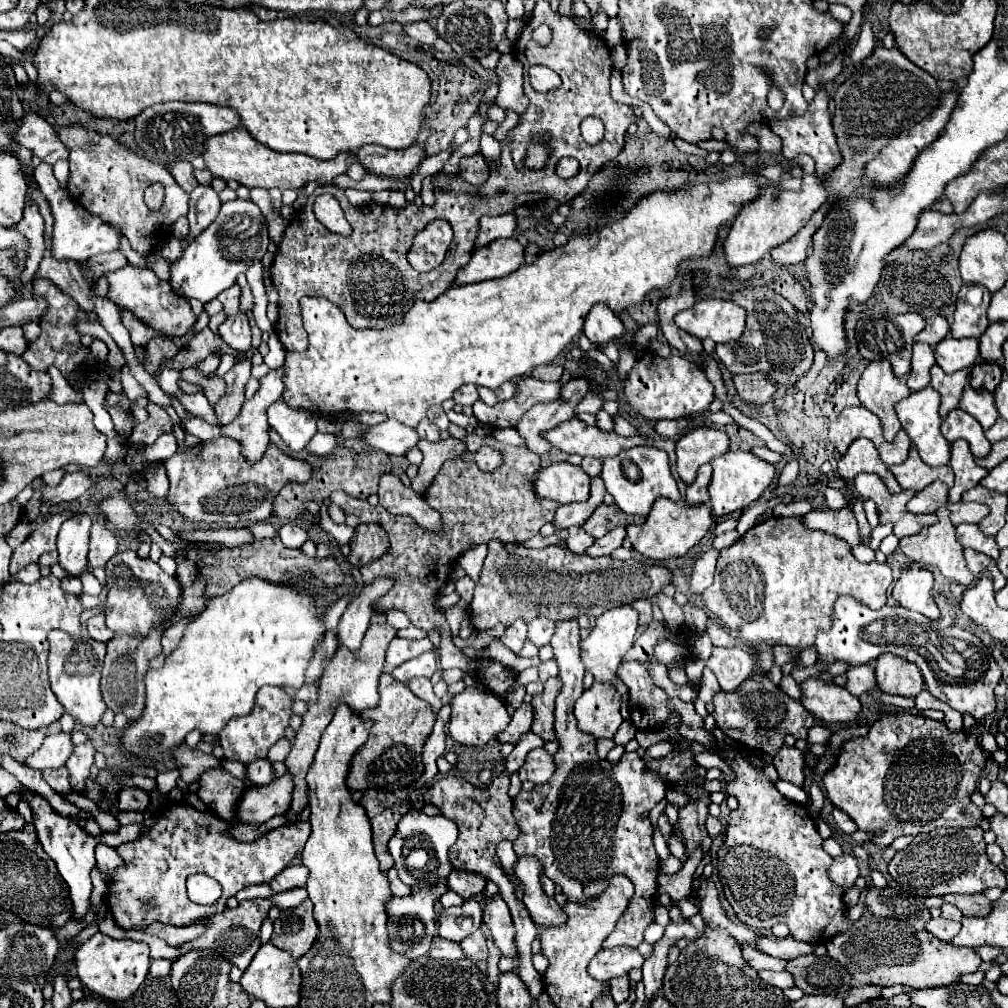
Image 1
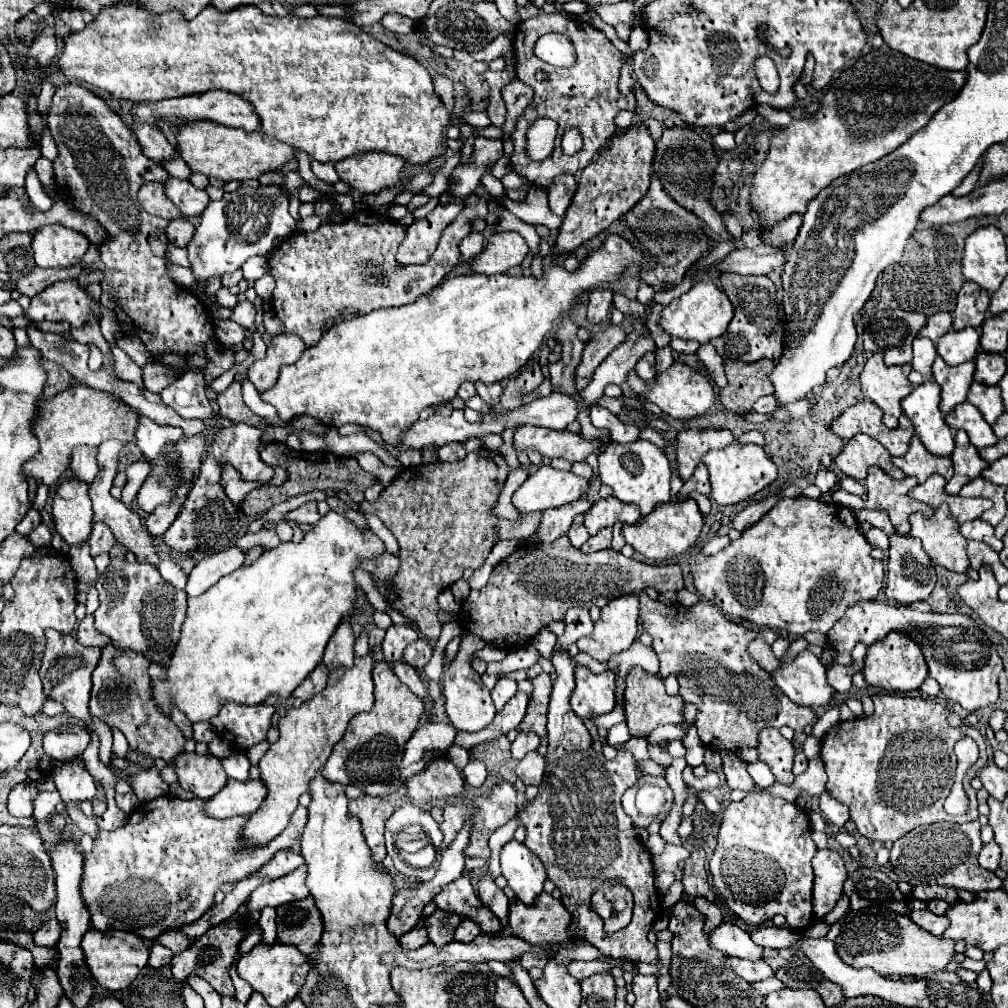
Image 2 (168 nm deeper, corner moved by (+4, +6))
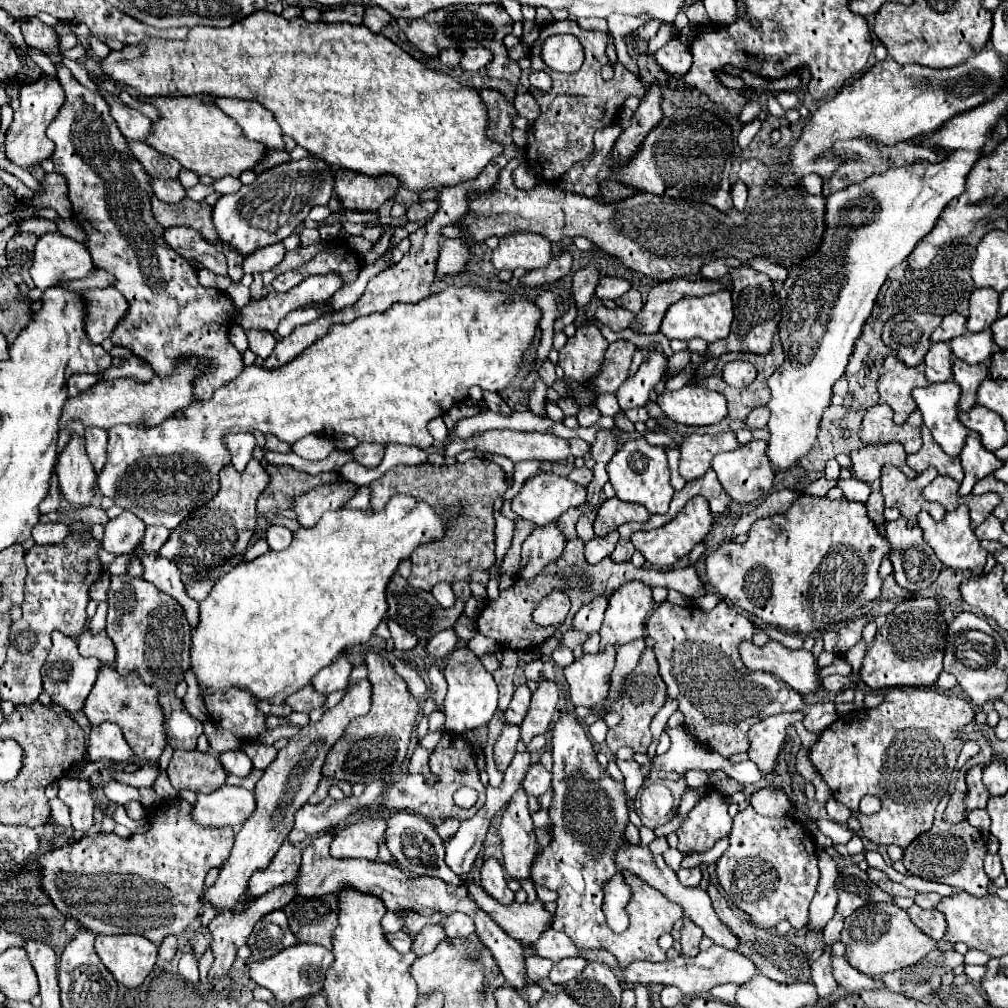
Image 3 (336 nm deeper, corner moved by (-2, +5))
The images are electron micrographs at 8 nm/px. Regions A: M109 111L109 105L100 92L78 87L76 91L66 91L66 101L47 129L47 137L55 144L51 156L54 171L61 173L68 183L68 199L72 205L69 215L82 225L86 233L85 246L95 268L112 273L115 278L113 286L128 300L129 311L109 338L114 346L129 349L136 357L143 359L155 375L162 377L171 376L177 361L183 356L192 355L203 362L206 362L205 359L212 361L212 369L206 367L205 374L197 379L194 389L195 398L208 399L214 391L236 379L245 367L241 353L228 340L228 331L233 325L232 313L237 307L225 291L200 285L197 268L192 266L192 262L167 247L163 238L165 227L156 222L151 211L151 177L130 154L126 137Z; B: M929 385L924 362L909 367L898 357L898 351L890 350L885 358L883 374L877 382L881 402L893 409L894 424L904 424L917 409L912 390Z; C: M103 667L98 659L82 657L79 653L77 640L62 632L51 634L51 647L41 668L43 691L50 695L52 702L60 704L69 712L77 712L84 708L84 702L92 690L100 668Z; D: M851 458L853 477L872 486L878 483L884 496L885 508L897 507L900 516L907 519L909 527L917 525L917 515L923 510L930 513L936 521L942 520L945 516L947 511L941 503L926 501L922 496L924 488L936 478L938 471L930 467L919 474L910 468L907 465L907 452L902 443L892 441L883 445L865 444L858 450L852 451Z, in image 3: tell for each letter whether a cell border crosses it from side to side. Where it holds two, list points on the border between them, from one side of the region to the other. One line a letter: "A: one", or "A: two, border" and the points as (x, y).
A: one
B: one
C: one
D: two, border (918, 473), (915, 477), (910, 478), (897, 466), (887, 463), (880, 470), (878, 482)

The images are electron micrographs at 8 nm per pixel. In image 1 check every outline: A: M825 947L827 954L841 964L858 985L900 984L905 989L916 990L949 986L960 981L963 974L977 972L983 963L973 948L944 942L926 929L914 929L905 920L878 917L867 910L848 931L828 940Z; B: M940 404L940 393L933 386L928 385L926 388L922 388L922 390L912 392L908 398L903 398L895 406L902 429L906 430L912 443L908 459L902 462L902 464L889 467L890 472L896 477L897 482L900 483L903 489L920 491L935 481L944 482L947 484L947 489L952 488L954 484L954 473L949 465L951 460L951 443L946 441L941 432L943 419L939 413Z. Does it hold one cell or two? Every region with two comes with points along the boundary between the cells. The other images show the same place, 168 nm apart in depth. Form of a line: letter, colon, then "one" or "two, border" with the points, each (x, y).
A: one
B: two, border (912, 443), (919, 456), (930, 465), (948, 465)

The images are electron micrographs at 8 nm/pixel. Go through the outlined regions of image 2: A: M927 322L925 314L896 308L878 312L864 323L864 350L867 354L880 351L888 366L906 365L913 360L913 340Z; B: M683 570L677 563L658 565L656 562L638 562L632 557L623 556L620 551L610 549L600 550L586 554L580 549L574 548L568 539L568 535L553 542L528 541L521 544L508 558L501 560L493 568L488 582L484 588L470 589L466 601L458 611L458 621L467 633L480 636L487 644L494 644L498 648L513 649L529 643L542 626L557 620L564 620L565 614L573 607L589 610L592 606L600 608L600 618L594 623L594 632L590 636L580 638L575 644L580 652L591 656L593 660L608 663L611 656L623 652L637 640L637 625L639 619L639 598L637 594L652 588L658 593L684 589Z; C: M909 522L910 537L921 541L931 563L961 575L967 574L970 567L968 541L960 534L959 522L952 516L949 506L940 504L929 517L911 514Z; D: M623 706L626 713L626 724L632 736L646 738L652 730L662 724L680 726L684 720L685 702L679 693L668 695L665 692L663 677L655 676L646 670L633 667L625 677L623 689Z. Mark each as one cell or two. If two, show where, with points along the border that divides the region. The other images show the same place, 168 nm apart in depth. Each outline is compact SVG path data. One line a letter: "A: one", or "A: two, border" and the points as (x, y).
A: one
B: two, border (636, 594), (629, 593), (610, 599), (601, 609)
C: one
D: one

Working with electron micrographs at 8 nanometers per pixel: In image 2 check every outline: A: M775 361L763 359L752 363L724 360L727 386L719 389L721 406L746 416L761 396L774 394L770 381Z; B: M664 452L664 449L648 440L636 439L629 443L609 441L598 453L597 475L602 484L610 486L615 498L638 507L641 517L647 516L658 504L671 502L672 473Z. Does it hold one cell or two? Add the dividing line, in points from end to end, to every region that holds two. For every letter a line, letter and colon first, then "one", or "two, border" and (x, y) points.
A: one
B: one

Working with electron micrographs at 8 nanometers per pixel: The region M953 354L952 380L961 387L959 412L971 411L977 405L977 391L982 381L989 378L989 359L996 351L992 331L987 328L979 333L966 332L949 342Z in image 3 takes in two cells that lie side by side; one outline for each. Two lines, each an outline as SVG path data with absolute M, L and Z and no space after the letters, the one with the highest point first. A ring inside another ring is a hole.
M987 328L979 333L966 332L949 342L953 358L970 365L988 363L996 351L992 331Z
M955 358L952 366L952 380L961 387L959 412L971 411L977 405L977 391L982 381L989 378L988 363L970 365Z

